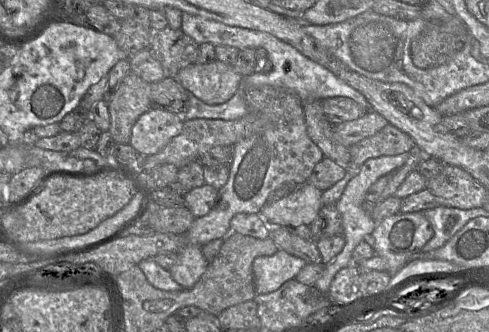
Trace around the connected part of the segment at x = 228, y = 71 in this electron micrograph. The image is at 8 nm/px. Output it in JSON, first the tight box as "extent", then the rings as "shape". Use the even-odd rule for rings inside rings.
{"extent":[176,60,242,105],"shape":[[[214,60],[208,64],[193,63],[181,69],[176,75],[178,82],[192,95],[201,101],[217,105],[223,104],[231,99],[242,87],[242,77],[233,65]]]}

